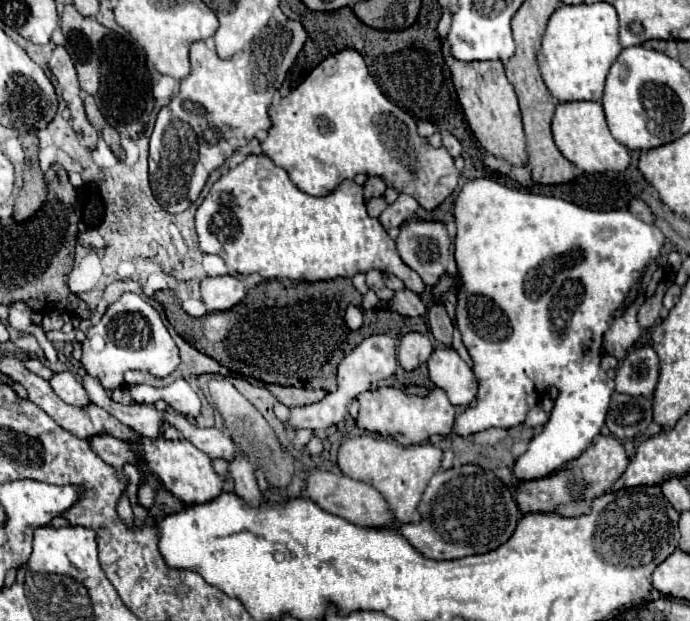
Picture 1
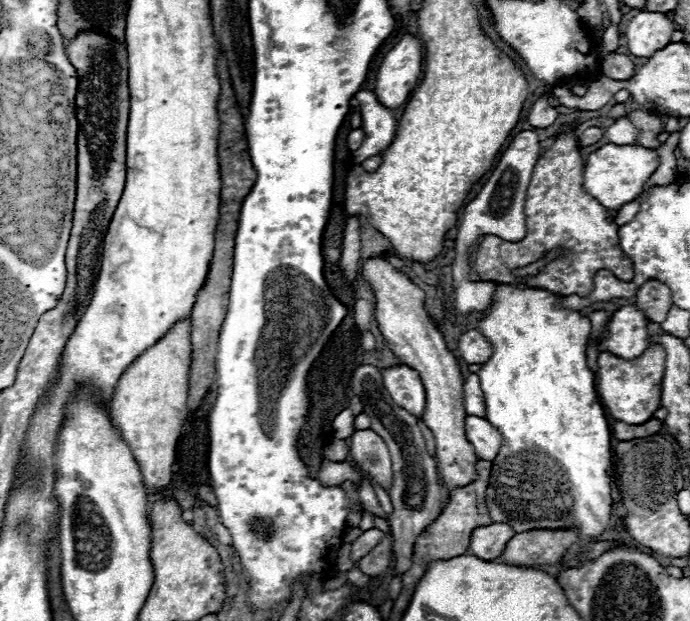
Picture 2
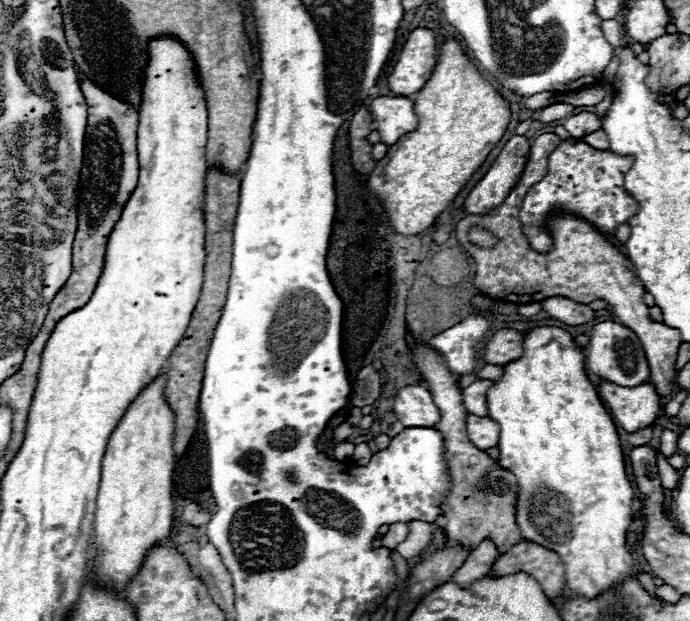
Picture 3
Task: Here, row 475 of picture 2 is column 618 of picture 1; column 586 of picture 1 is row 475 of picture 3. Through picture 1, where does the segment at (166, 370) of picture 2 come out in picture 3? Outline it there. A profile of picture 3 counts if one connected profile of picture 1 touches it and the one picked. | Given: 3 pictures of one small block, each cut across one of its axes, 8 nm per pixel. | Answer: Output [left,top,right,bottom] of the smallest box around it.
[94,374,176,592]

